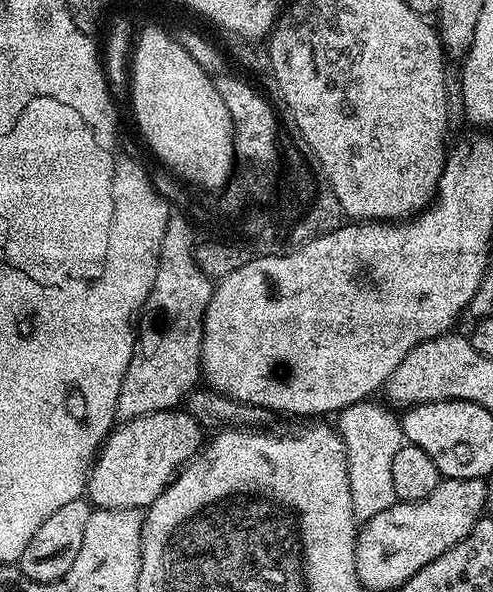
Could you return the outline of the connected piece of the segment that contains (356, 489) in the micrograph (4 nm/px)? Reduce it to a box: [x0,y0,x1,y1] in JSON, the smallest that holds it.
[335,401,407,524]

